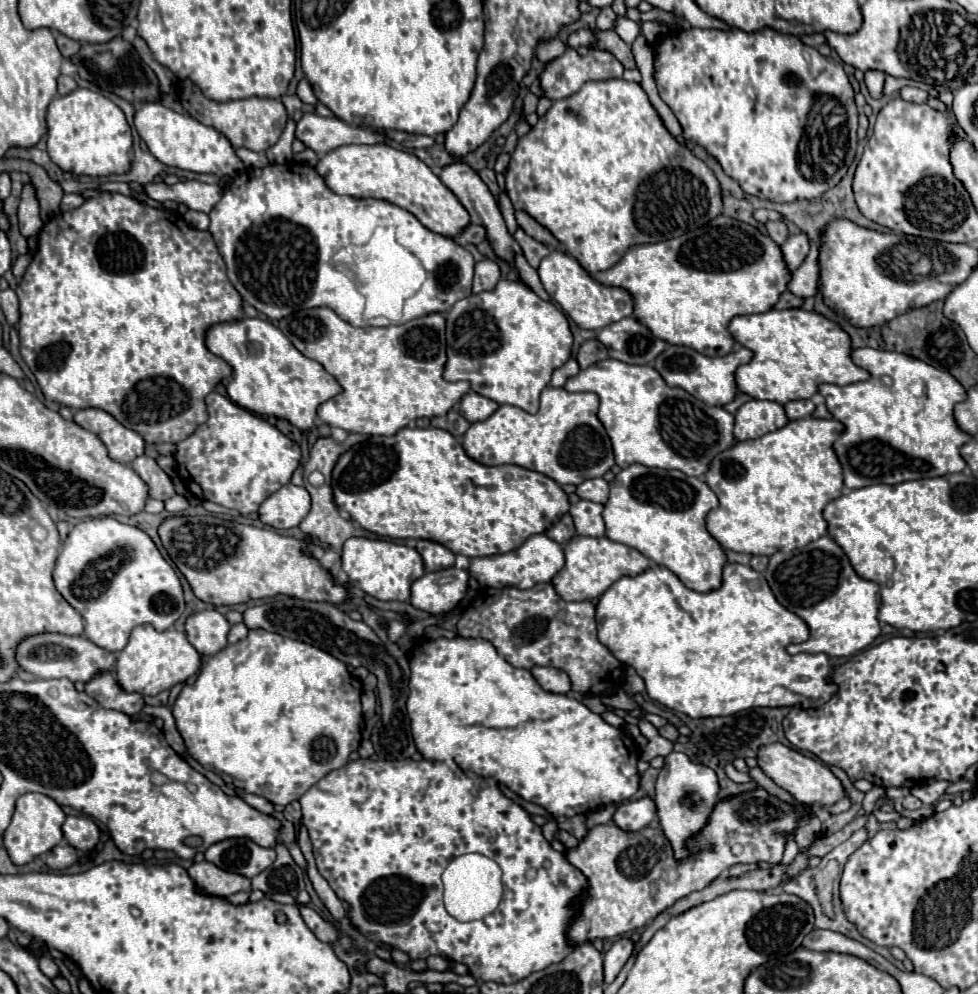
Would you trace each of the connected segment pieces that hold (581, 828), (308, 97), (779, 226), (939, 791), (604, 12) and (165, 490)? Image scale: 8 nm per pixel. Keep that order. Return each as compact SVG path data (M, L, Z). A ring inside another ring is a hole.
M574 816L572 820L564 820L558 824L558 827L560 830L565 830L572 834L578 838L579 841L582 840L584 834L588 832L588 828L586 828L586 824L584 824L584 816Z
M302 78L300 82L298 82L298 90L296 90L296 94L298 94L298 98L302 100L302 102L306 102L306 104L310 104L310 106L314 106L318 100L316 100L316 96L314 96L314 92L312 92L312 88L310 88L310 84L308 84L308 80L306 78Z
M776 220L776 222L766 222L766 230L768 230L768 236L776 242L776 244L782 244L786 238L788 238L788 228L782 220Z
M938 780L938 782L926 784L926 786L916 786L916 788L912 788L912 794L914 794L916 798L920 798L924 804L934 806L934 802L944 794L944 790L946 790L950 784L952 784L952 782Z
M602 8L598 18L596 18L596 26L600 30L608 30L608 28L614 26L614 20L616 20L616 14L612 12L612 8Z
M138 456L130 466L148 484L148 496L150 498L166 500L166 498L170 498L170 496L176 494L174 492L174 486L172 486L172 480L156 464L154 458L150 458L150 456Z

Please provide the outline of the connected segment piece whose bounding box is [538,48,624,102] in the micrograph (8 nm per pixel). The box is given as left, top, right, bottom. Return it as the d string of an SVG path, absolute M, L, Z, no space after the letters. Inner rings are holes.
M566 48L566 52L562 56L550 60L544 66L544 70L542 70L542 74L538 78L540 78L542 94L546 94L546 98L554 102L554 100L560 100L560 98L566 98L566 96L574 94L586 82L622 78L622 72L624 72L624 66L610 52L602 52L602 50L592 48L586 56L580 56L574 48Z

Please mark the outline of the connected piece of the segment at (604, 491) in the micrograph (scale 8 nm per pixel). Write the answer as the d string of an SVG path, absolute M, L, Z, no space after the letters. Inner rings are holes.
M590 478L584 480L582 484L576 486L576 494L582 500L590 500L590 502L600 502L604 504L608 500L608 482L604 478Z

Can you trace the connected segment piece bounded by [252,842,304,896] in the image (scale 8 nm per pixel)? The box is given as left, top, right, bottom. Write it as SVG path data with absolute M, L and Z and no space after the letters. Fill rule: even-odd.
M278 842L274 850L278 854L276 862L252 878L252 890L262 890L266 894L286 892L294 896L304 890L304 870L294 862L284 842Z

